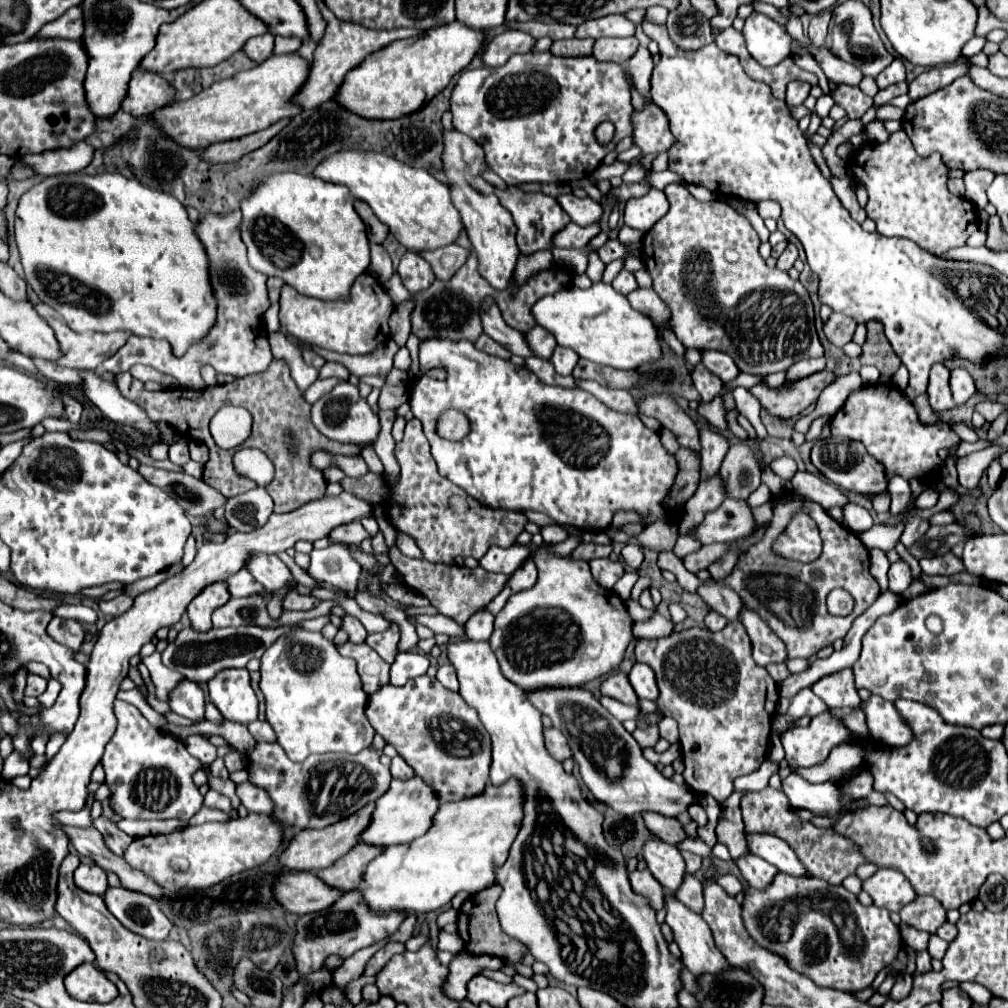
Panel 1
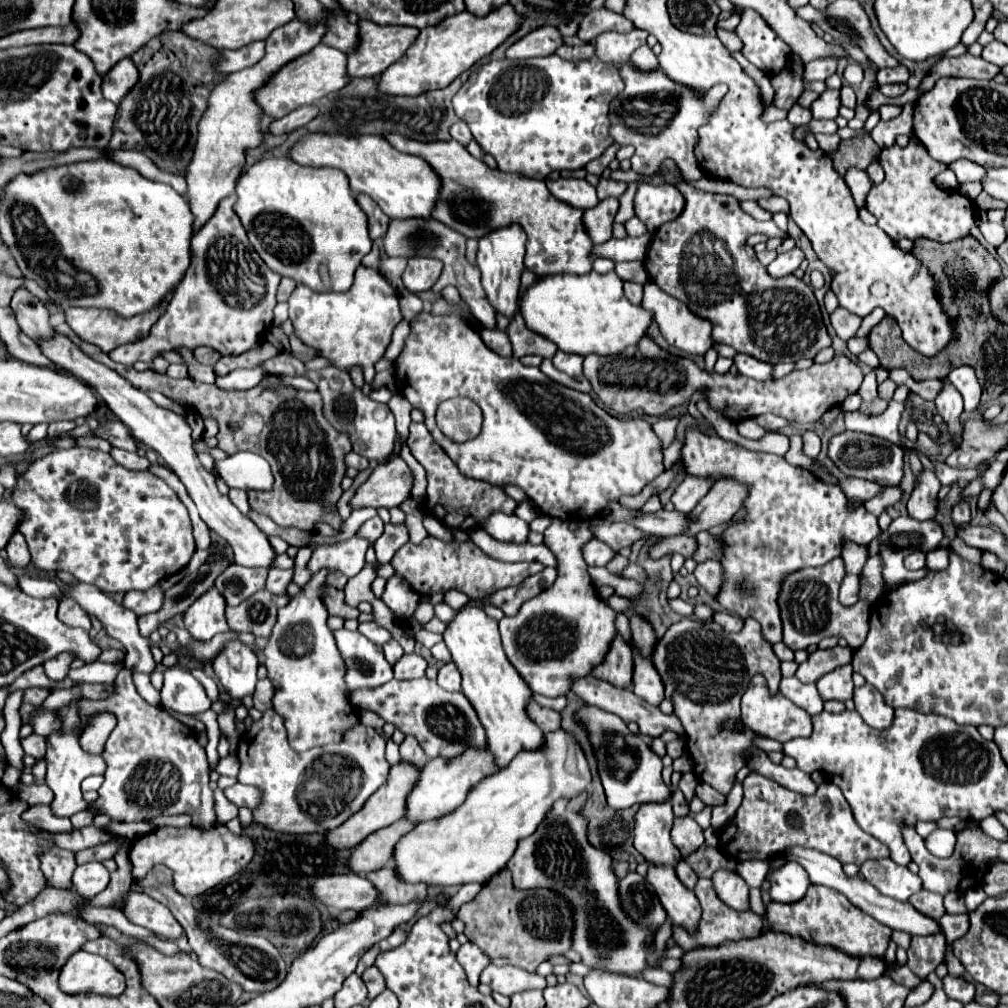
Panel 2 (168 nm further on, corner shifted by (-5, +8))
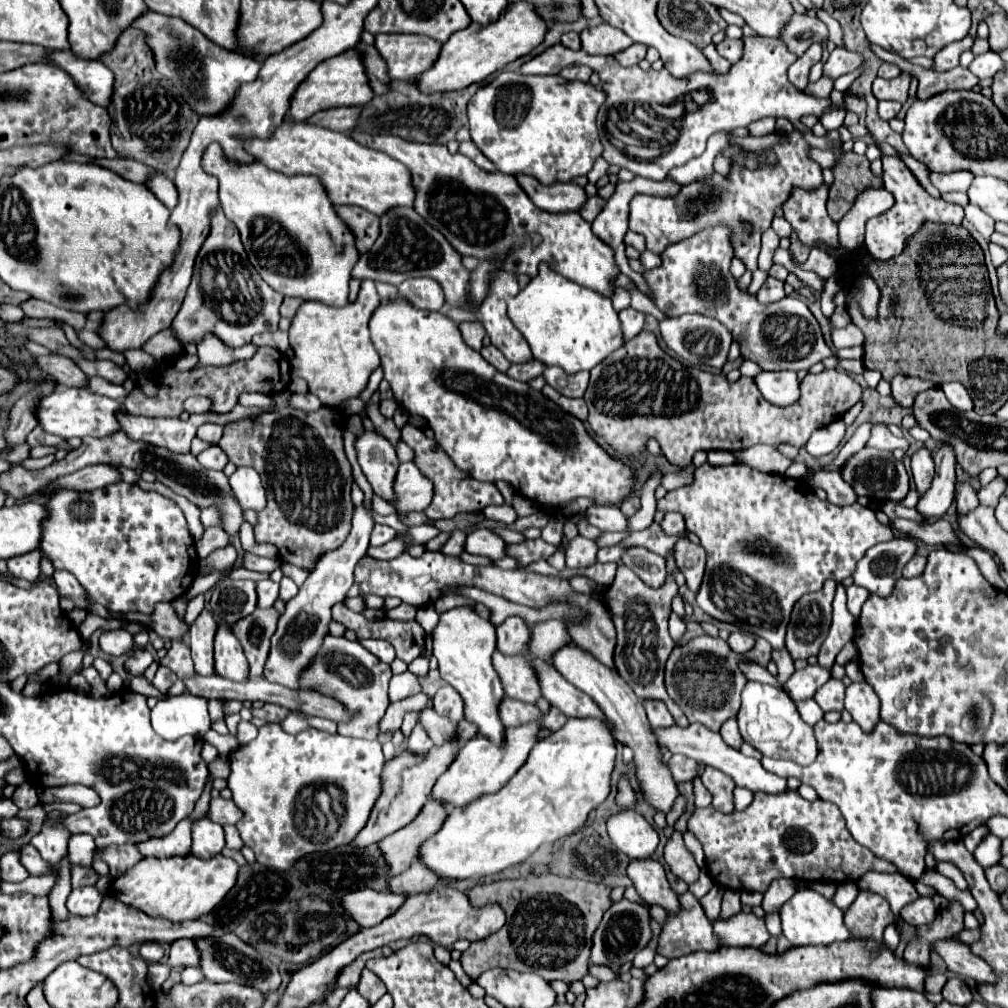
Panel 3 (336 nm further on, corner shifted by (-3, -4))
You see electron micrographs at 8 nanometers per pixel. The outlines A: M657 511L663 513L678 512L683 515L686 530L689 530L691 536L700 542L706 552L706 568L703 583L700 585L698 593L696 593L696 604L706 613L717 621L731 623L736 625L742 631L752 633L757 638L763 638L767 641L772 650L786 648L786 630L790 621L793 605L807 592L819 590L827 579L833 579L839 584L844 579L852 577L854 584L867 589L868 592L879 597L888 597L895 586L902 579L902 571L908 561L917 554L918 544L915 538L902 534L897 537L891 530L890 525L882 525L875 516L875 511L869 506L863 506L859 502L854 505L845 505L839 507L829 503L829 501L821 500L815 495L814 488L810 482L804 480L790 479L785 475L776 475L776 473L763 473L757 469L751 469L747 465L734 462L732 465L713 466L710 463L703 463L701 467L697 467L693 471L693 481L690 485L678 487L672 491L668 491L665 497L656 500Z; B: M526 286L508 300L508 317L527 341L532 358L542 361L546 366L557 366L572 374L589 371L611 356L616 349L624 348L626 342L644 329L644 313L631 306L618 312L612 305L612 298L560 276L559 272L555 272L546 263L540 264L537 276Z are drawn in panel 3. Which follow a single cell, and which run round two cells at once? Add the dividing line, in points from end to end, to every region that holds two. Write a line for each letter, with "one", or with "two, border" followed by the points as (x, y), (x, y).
A: two, border (893, 535), (888, 540), (873, 544), (856, 563), (851, 574), (852, 576)
B: two, border (618, 312), (617, 316), (621, 323), (625, 342)

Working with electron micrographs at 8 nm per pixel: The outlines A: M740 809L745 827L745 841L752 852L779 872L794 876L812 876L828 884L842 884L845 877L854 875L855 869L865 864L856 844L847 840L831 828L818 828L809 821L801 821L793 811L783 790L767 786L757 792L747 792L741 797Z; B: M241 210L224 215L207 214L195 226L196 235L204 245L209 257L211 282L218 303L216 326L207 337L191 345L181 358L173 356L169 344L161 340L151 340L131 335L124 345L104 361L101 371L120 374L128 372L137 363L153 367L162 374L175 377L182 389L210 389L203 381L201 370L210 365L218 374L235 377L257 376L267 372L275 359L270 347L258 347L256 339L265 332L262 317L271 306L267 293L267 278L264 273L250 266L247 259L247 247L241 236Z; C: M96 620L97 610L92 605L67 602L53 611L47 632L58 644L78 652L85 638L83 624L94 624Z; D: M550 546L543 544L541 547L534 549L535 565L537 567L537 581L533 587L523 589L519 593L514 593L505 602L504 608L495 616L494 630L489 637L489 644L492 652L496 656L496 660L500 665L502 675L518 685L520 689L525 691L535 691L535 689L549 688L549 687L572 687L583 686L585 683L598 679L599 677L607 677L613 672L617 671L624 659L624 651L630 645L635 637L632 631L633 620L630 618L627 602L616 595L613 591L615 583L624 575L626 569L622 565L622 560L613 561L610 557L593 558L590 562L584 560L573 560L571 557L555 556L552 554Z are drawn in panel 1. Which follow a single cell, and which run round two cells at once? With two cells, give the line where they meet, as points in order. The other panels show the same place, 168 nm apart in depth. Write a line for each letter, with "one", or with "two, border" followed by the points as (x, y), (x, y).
A: two, border (746, 832), (769, 833), (781, 838), (793, 851), (808, 874)
B: one
C: two, border (52, 615), (75, 619), (83, 623)
D: two, border (589, 562), (588, 565), (593, 579), (598, 584), (612, 589)

